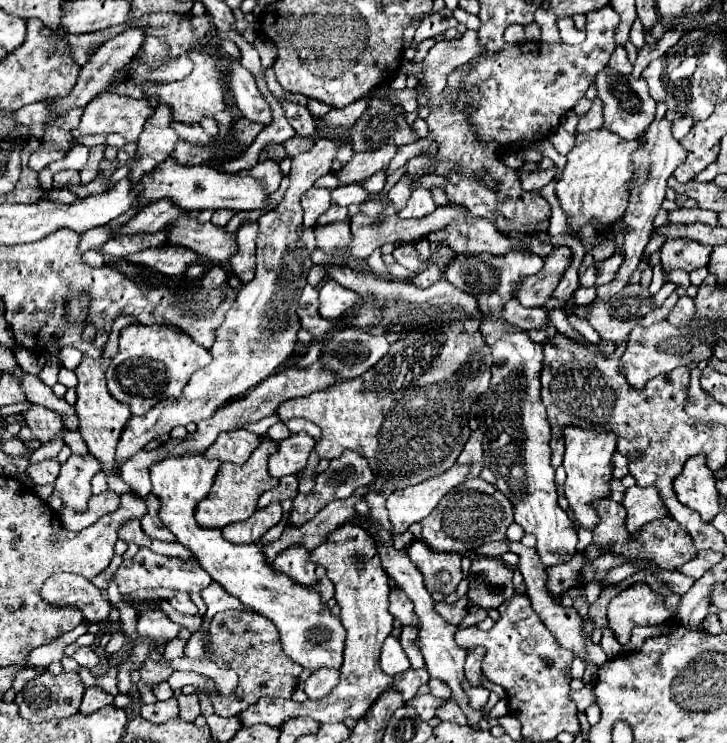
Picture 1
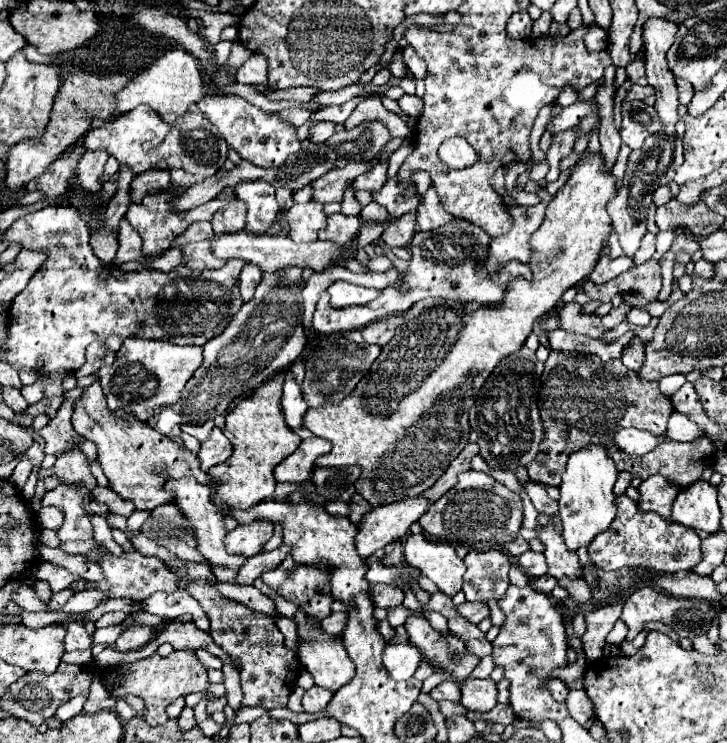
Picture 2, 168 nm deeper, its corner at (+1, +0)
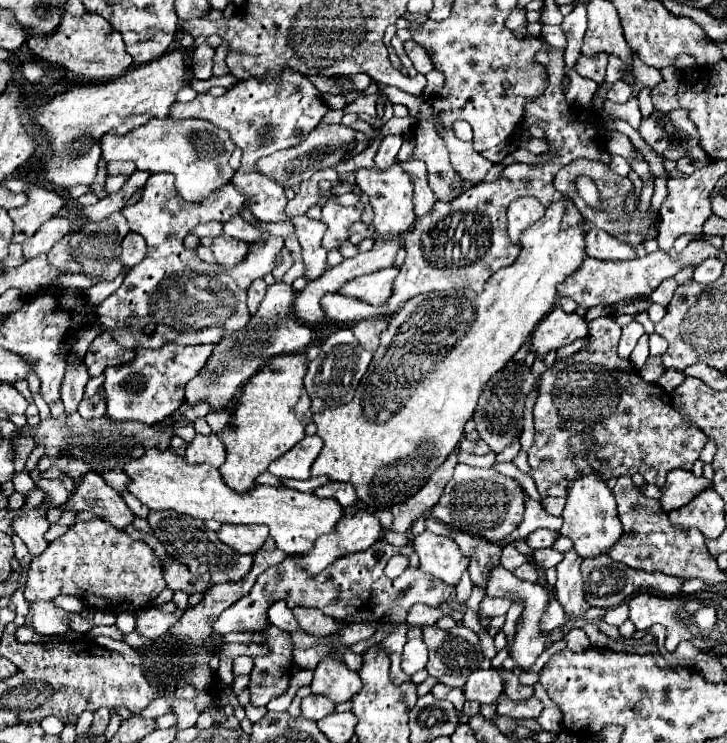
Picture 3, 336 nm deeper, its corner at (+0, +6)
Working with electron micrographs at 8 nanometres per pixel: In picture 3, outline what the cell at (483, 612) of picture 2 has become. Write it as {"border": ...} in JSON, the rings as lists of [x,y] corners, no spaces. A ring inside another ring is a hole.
{"border":[[[485,596],[483,602],[481,602],[481,608],[479,608],[479,614],[481,614],[481,618],[503,616],[503,614],[507,614],[509,606],[511,604],[505,598],[489,598],[489,596]]]}

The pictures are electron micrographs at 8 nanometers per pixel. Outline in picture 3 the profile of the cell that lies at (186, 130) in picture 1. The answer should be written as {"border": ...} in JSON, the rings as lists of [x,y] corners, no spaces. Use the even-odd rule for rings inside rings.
{"border":[[[151,118],[147,124],[129,130],[125,136],[119,136],[111,130],[109,134],[103,134],[101,150],[105,162],[131,160],[135,162],[137,170],[173,174],[177,192],[187,202],[199,202],[207,198],[213,190],[231,182],[235,174],[235,170],[229,166],[229,158],[235,150],[229,132],[201,118],[187,118],[187,120]]]}

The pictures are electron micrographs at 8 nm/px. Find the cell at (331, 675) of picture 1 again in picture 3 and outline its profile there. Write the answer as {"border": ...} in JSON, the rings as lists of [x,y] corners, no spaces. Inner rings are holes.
{"border":[[[309,694],[301,702],[301,710],[303,710],[301,714],[309,720],[315,720],[315,722],[325,718],[327,714],[331,714],[333,708],[335,708],[335,702],[329,700],[327,696],[321,696],[321,694]]]}

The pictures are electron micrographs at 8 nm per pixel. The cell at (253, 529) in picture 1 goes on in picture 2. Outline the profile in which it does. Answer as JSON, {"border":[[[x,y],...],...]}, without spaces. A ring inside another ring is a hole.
{"border":[[[256,520],[254,524],[248,526],[236,526],[232,532],[224,536],[226,550],[246,558],[256,556],[262,552],[262,546],[270,540],[272,530],[274,530],[272,522],[266,520]]]}

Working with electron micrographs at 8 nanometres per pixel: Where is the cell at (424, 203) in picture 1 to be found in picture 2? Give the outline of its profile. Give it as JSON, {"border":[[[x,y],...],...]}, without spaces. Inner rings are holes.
{"border":[[[410,212],[398,220],[392,220],[382,232],[380,240],[386,244],[386,248],[404,248],[414,236],[416,232],[414,228],[416,228],[416,212]]]}

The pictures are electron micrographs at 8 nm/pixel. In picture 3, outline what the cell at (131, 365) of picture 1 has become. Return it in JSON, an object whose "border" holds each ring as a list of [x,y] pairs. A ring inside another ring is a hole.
{"border":[[[167,342],[157,350],[135,348],[135,358],[121,366],[105,368],[105,392],[107,392],[107,414],[115,420],[137,420],[143,424],[157,424],[175,412],[185,396],[185,384],[201,370],[201,364],[213,352],[213,344],[203,346],[179,346]]]}

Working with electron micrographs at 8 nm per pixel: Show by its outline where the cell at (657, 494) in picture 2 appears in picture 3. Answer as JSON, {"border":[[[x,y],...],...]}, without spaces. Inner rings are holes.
{"border":[[[671,470],[667,474],[667,480],[665,484],[659,488],[661,492],[661,508],[663,512],[671,512],[675,508],[681,508],[685,506],[695,494],[699,494],[701,490],[709,488],[711,482],[705,480],[703,476],[697,478],[693,476],[693,472],[687,472],[687,470]]]}

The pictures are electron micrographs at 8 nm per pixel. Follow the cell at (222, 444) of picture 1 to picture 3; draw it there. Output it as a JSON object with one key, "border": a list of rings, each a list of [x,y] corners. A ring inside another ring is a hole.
{"border":[[[213,432],[209,436],[205,434],[197,434],[189,444],[187,444],[187,452],[185,452],[187,462],[191,464],[201,464],[207,462],[215,468],[219,468],[225,462],[225,446],[221,444],[219,436]]]}

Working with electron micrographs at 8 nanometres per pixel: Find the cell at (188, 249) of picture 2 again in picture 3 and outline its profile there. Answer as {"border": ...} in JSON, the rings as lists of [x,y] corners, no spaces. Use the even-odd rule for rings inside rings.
{"border":[[[223,234],[215,236],[215,238],[209,238],[209,236],[201,238],[201,244],[211,248],[217,264],[221,264],[225,268],[231,268],[231,266],[239,264],[247,254],[247,242],[241,242],[241,240],[223,236]]]}

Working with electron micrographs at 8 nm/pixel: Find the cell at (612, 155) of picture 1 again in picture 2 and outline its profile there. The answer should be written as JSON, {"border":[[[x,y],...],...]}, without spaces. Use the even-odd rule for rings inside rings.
{"border":[[[584,152],[582,158],[580,158],[580,162],[574,166],[574,172],[572,172],[568,184],[566,184],[562,190],[558,190],[558,194],[550,200],[550,204],[546,206],[546,218],[544,218],[542,226],[540,226],[540,228],[532,234],[532,238],[530,238],[532,256],[530,256],[530,264],[528,264],[528,266],[532,268],[532,280],[520,280],[520,278],[510,280],[510,284],[508,284],[508,296],[504,296],[504,300],[502,300],[500,304],[482,306],[482,308],[478,308],[478,310],[474,310],[474,312],[464,312],[464,308],[462,308],[460,302],[456,302],[456,300],[426,298],[426,300],[422,300],[422,302],[416,302],[416,304],[406,312],[404,324],[402,324],[400,328],[396,328],[394,338],[392,338],[386,346],[382,346],[380,356],[374,360],[374,372],[368,372],[368,374],[360,380],[360,384],[356,386],[356,390],[354,390],[348,398],[344,398],[340,404],[324,404],[324,406],[320,406],[320,408],[310,408],[310,410],[304,414],[304,426],[306,426],[314,436],[332,442],[332,452],[330,452],[328,456],[318,458],[316,464],[314,464],[316,468],[320,468],[320,466],[322,466],[322,468],[328,468],[328,466],[334,466],[334,468],[338,468],[338,466],[360,466],[362,472],[360,472],[360,478],[356,480],[356,488],[358,488],[356,492],[358,492],[368,504],[372,504],[374,508],[376,508],[376,506],[390,504],[390,502],[396,502],[396,500],[406,500],[408,496],[418,496],[420,492],[428,490],[428,488],[444,474],[444,470],[448,468],[448,464],[450,464],[450,462],[458,456],[458,452],[466,446],[468,432],[470,432],[470,426],[468,426],[468,410],[470,410],[470,406],[474,404],[474,398],[476,398],[478,390],[482,388],[482,384],[486,382],[486,378],[488,378],[488,376],[492,374],[492,370],[496,368],[496,364],[498,364],[500,360],[504,360],[504,356],[510,356],[510,352],[518,352],[518,350],[522,348],[522,344],[526,342],[528,334],[532,332],[536,320],[542,318],[544,314],[548,314],[548,312],[560,302],[560,296],[562,296],[568,288],[572,288],[572,286],[576,286],[578,282],[582,282],[584,276],[588,276],[588,274],[592,272],[592,268],[596,266],[598,256],[600,256],[600,250],[602,250],[602,246],[606,244],[606,238],[608,238],[610,232],[612,232],[612,220],[610,220],[610,214],[606,212],[606,204],[608,204],[608,200],[612,200],[612,198],[616,196],[614,176],[612,176],[612,174],[606,174],[606,172],[608,172],[608,170],[606,170],[606,162],[604,162],[604,156],[602,156],[602,154],[588,154],[588,152]],[[412,368],[430,368],[430,372],[412,372]]]}

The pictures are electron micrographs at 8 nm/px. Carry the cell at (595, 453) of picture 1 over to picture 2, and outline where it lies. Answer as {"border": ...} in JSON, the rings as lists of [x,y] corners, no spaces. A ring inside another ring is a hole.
{"border":[[[588,446],[574,454],[570,454],[566,472],[562,476],[560,484],[560,516],[564,524],[564,540],[570,552],[576,552],[578,548],[590,544],[596,534],[610,528],[614,516],[616,516],[616,504],[614,504],[614,482],[616,482],[618,470],[612,464],[610,456],[606,454],[604,446]]]}

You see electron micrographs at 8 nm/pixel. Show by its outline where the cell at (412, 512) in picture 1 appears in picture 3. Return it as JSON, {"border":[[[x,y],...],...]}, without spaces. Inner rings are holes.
{"border":[[[357,510],[355,514],[347,514],[341,518],[337,530],[333,534],[325,534],[317,538],[313,550],[299,558],[299,564],[309,574],[319,574],[335,558],[363,552],[373,546],[381,538],[381,522],[369,510]]]}

